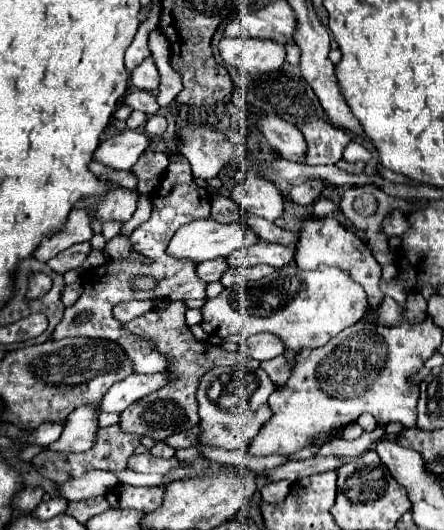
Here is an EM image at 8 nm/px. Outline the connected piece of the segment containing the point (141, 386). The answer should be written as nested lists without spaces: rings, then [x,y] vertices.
[[[168,371],[154,373],[154,375],[130,375],[124,381],[114,383],[108,389],[108,393],[104,395],[102,405],[100,405],[98,411],[122,413],[126,407],[130,407],[132,403],[140,401],[140,397],[146,397],[152,391],[158,391],[168,383],[170,383]]]

